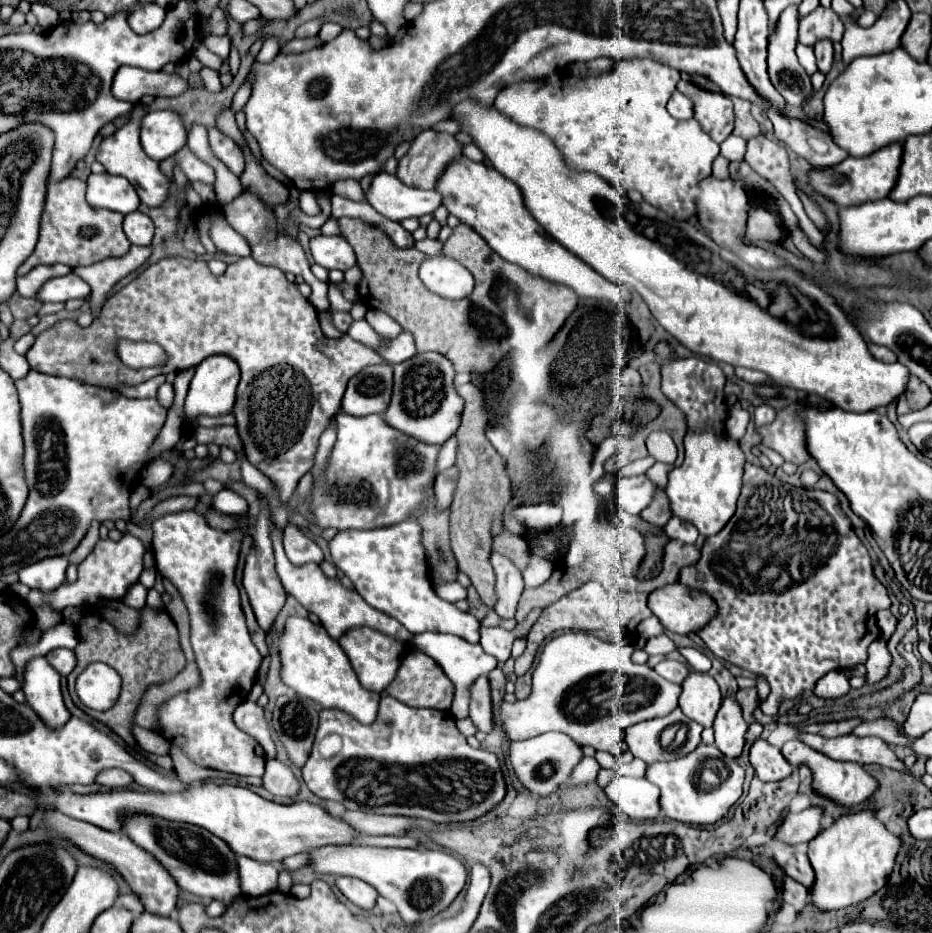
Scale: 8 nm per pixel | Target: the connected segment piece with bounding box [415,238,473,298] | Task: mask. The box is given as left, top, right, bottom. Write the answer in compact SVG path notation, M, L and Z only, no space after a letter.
M419 240L415 248L425 252L429 258L421 264L419 278L421 282L435 294L443 298L465 298L473 290L473 276L471 272L455 260L439 254L441 250L439 240Z

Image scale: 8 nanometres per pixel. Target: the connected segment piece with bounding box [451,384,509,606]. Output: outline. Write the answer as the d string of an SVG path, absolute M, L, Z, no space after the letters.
M463 384L457 388L457 394L465 398L465 410L463 420L457 430L457 488L453 492L453 504L451 504L451 548L457 558L459 568L471 578L471 584L475 586L479 598L489 606L495 604L495 574L489 564L491 544L487 542L487 528L491 528L493 518L499 516L505 506L505 494L509 494L509 488L505 488L505 482L509 482L509 476L505 472L503 460L497 454L497 450L491 446L491 442L485 436L487 426L487 412L483 408L483 394L473 384Z

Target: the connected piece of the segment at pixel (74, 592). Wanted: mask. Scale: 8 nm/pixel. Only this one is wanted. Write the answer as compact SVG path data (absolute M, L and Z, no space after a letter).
M123 536L121 540L99 540L93 552L79 564L79 578L73 584L63 584L61 588L53 592L41 592L31 590L27 596L27 602L31 608L49 604L57 610L69 608L69 606L81 606L81 604L93 604L99 598L119 600L125 590L139 580L139 574L143 570L143 554L147 552L145 544L135 536Z

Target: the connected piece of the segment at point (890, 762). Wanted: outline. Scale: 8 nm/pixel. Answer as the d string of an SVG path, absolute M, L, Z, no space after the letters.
M801 734L799 736L805 744L813 750L823 752L833 760L851 760L859 764L881 764L887 768L895 768L905 772L905 764L895 758L891 748L877 736L853 736L845 734L841 738L821 738L815 734Z

